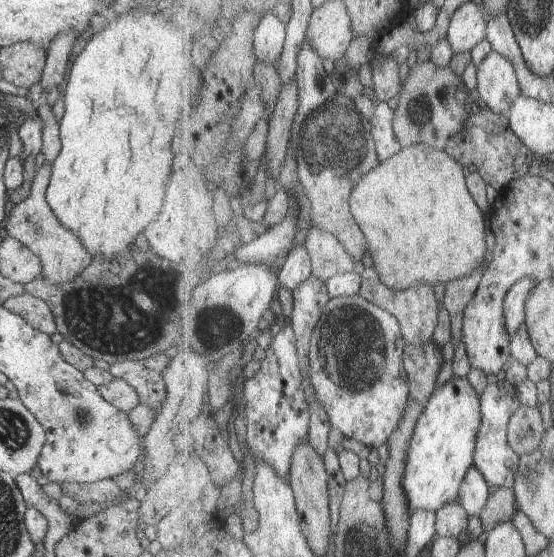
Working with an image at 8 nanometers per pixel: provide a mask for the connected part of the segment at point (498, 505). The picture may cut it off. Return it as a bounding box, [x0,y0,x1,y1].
[482,488,521,532]

